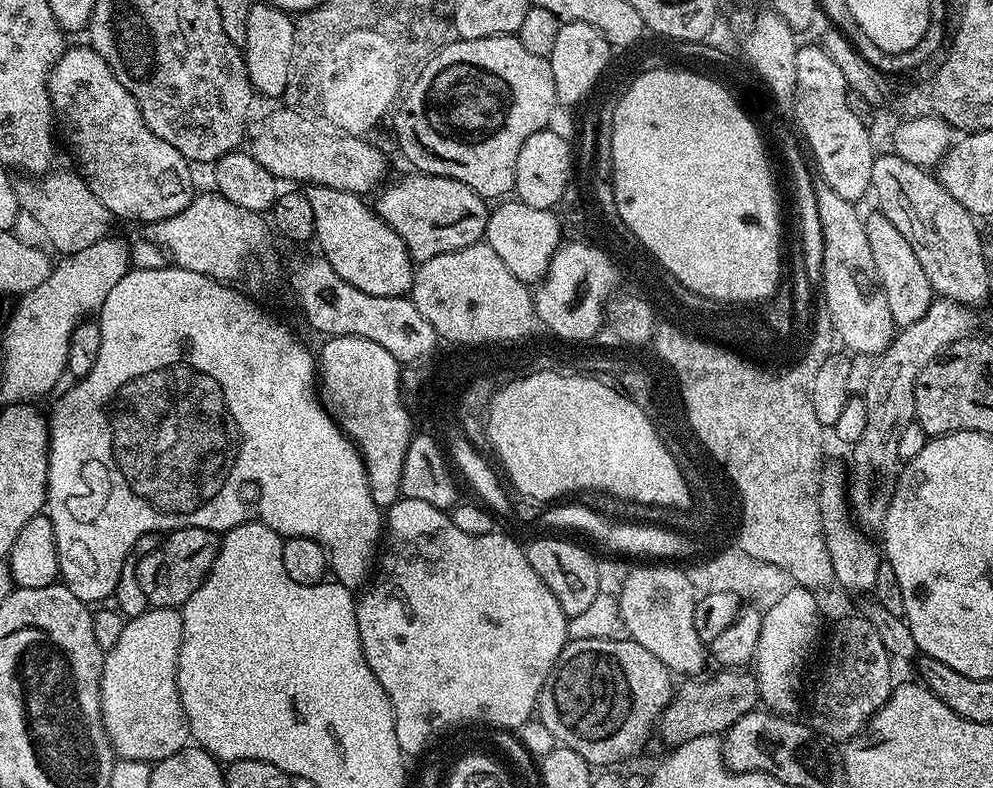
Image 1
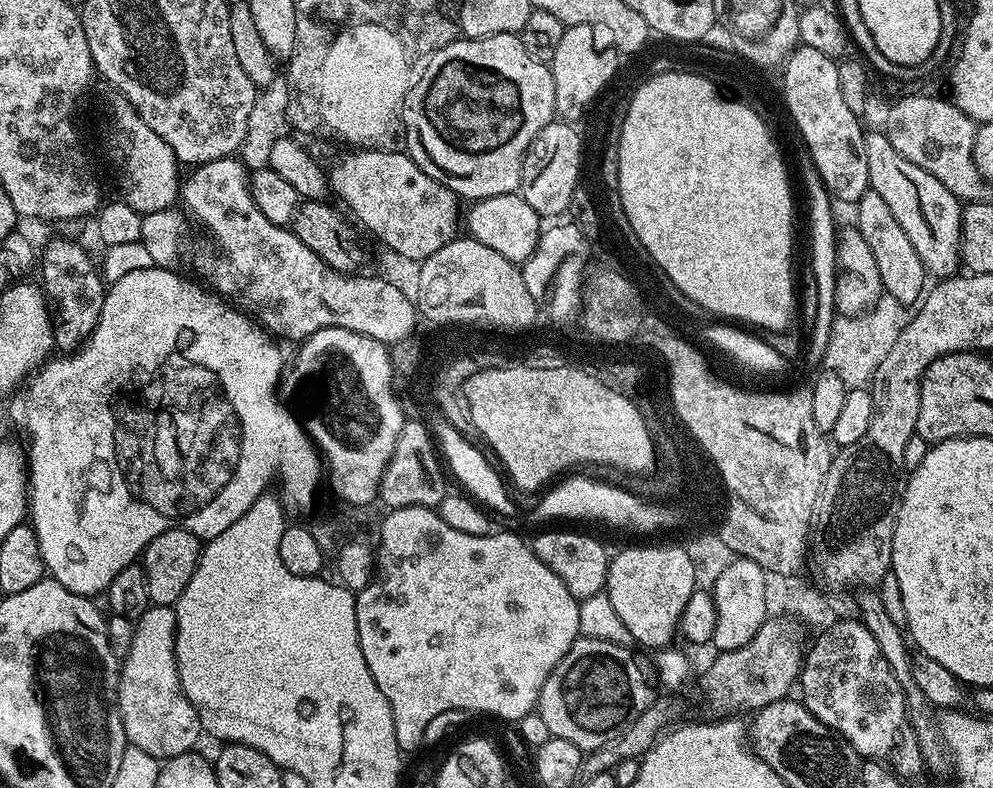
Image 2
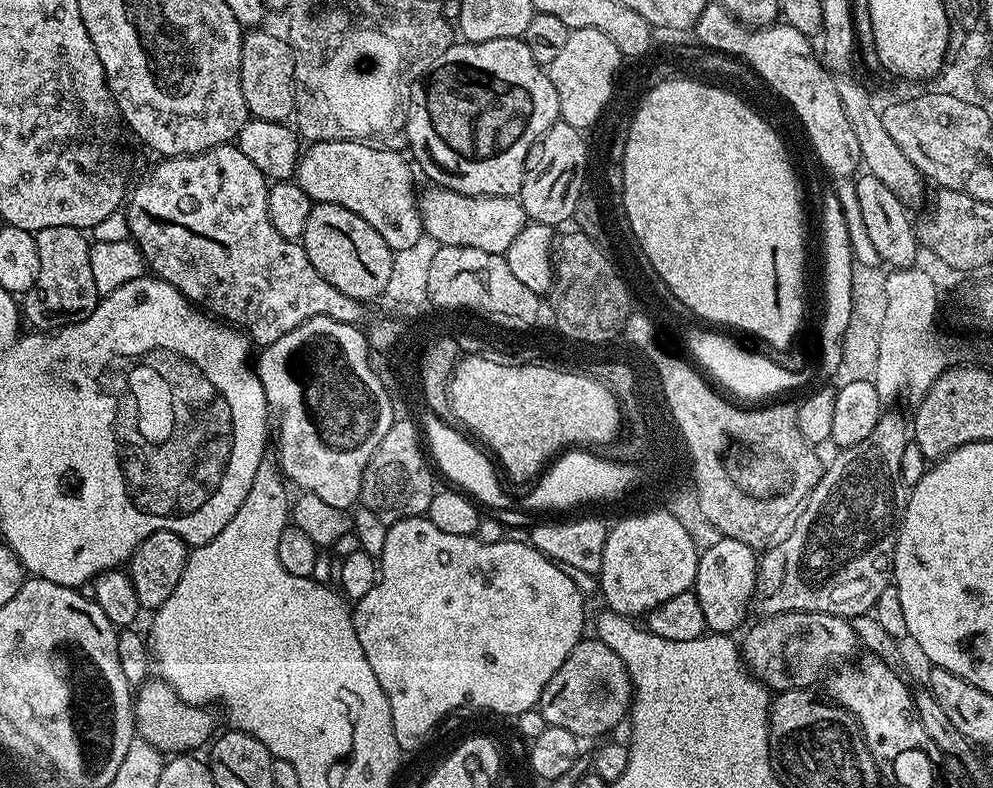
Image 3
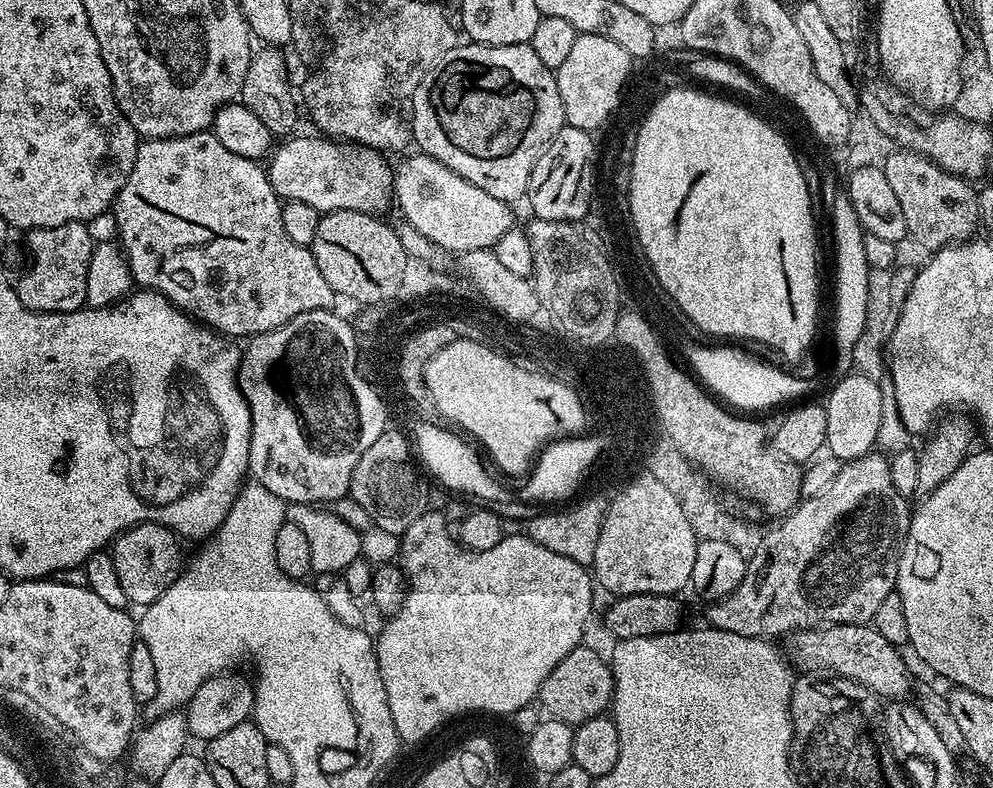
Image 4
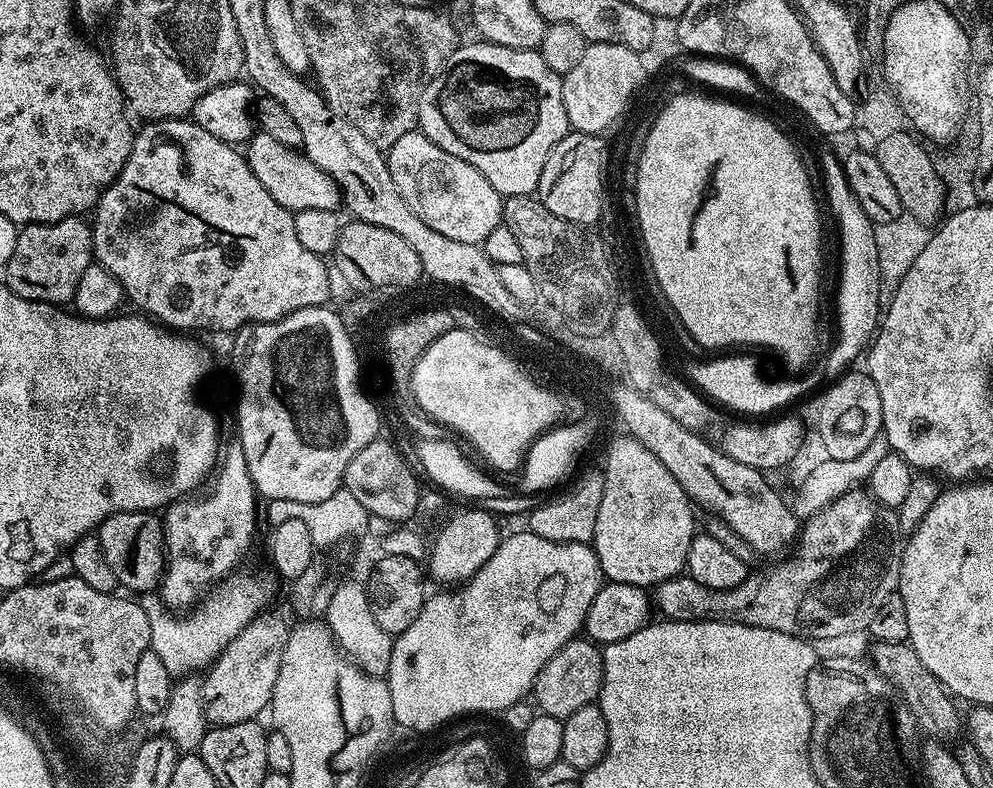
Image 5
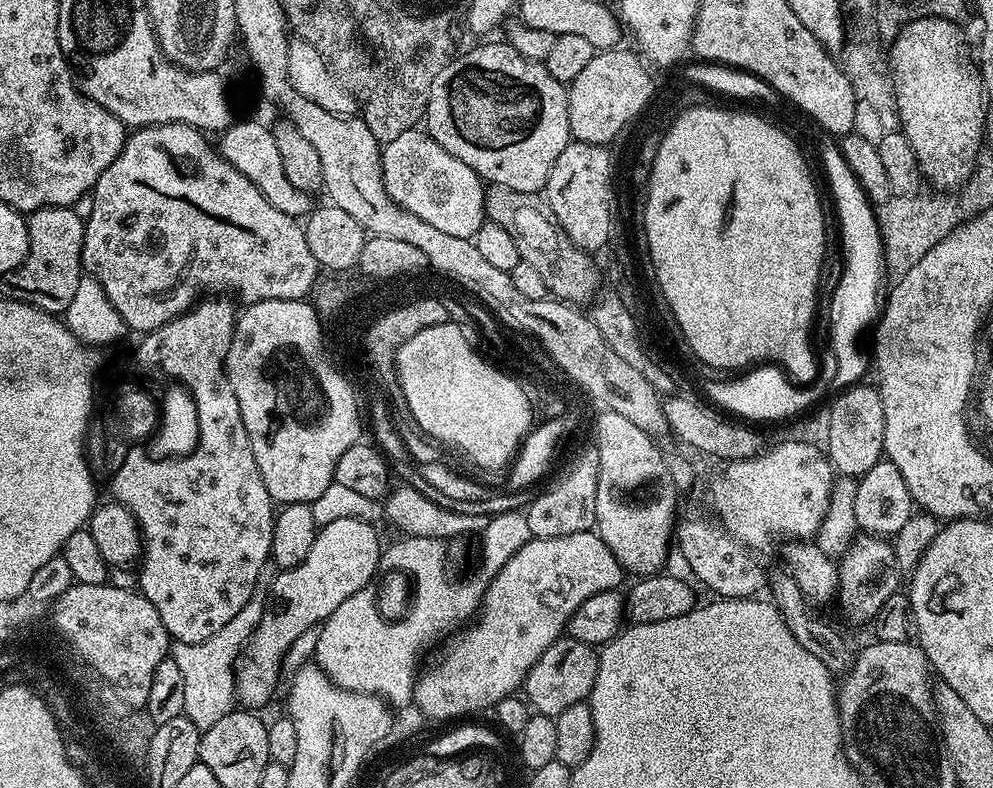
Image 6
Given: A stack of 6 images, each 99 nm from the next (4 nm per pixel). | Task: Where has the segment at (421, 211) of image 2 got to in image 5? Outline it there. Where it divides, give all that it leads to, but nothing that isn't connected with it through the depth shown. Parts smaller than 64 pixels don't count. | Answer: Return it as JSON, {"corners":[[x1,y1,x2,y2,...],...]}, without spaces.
{"corners":[[257,131,246,145,246,155,250,170,254,170,254,178,266,186,266,191,278,206,282,206,290,213,302,210,330,210,336,212,341,207,340,188,314,162,310,162,303,151,282,146,270,134]]}

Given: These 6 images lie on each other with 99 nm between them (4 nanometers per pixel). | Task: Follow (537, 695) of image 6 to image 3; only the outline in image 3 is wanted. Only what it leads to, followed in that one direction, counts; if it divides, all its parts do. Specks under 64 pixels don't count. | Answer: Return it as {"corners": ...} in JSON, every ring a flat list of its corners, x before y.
{"corners":[[598,638,581,639,576,648,558,666,554,678,540,696,538,711,542,714,545,725,570,730,577,738,584,736,607,737,611,728,625,723,632,707,634,689,632,679,618,654,610,650]]}

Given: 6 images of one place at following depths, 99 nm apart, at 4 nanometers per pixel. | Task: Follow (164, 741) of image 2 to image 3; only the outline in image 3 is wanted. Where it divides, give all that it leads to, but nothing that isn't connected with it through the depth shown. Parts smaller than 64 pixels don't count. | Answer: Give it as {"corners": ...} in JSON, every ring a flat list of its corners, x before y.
{"corners":[[149,678,139,685,134,696,136,731,139,739,150,742,165,754,192,754,213,739,212,716,204,706,178,706,176,691,159,678]]}

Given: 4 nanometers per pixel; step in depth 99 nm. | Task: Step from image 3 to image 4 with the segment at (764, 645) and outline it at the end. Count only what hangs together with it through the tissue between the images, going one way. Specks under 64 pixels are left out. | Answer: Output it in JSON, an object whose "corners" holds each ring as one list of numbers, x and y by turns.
{"corners":[[829,624,822,628,801,628,783,641,782,648,793,669,804,674,831,674,836,678,854,680,884,698,904,698,914,688,908,664,900,657,901,649,886,642,886,638,882,638,882,634,878,634,878,630,868,624]]}

